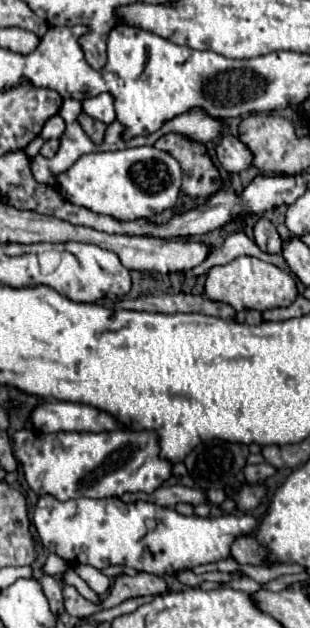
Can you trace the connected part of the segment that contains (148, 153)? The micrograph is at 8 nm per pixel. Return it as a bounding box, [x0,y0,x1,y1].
[58,146,182,220]

